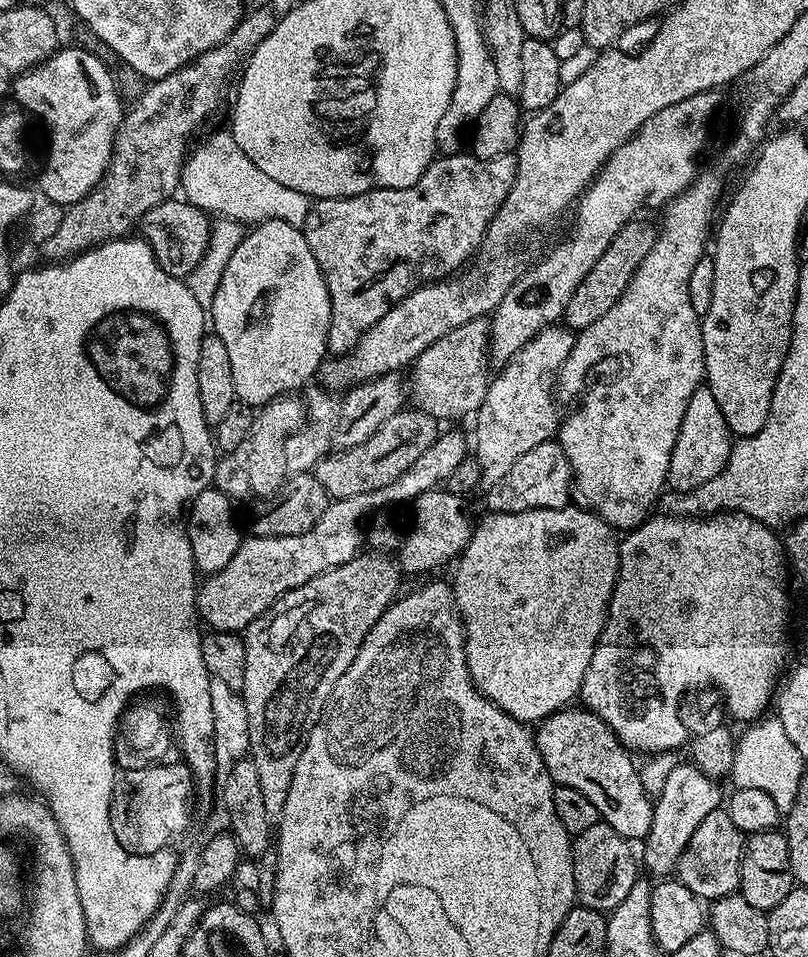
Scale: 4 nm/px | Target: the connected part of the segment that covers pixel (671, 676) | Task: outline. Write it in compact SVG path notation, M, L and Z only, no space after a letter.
M723 510L715 514L704 514L701 520L696 516L655 516L631 529L625 535L628 537L620 540L620 573L616 579L616 589L613 590L612 600L608 603L604 631L600 633L600 641L596 643L594 654L590 654L590 666L586 666L579 694L583 707L594 713L602 722L606 722L608 729L633 754L683 749L689 734L680 719L681 701L687 693L701 686L711 686L720 693L727 715L731 719L733 716L736 720L753 722L763 717L774 700L774 687L778 678L776 663L784 652L784 631L788 628L788 584L784 581L786 553L781 537L773 529L761 520L755 520L741 512Z

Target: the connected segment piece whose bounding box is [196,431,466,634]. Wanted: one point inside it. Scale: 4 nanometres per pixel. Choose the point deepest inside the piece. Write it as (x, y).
(263, 568)

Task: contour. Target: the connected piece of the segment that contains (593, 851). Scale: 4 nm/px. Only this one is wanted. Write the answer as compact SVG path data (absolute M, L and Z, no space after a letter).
M603 822L590 826L590 830L582 830L582 834L572 840L576 898L583 907L607 914L626 898L626 894L630 894L632 888L637 887L638 856L632 853L632 848L633 845L618 834L618 830Z

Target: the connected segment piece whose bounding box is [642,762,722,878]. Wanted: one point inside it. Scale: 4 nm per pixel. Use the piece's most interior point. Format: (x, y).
(689, 795)

